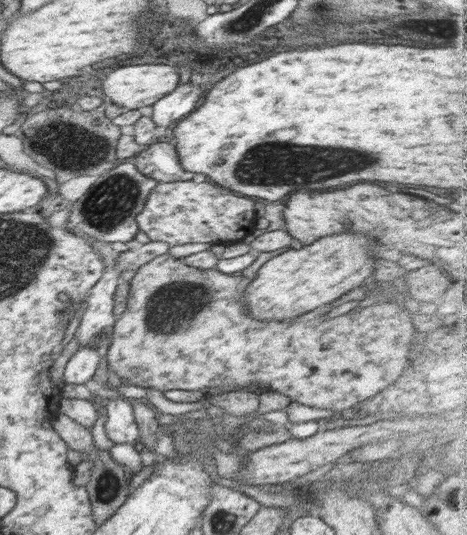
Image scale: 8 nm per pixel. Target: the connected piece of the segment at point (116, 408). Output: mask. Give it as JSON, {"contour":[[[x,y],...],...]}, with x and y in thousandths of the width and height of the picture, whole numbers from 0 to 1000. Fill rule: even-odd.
{"contour":[[[246,742],[229,753],[225,806],[231,821],[251,830],[285,830],[300,821],[300,800],[289,791],[283,757],[263,742]]]}

